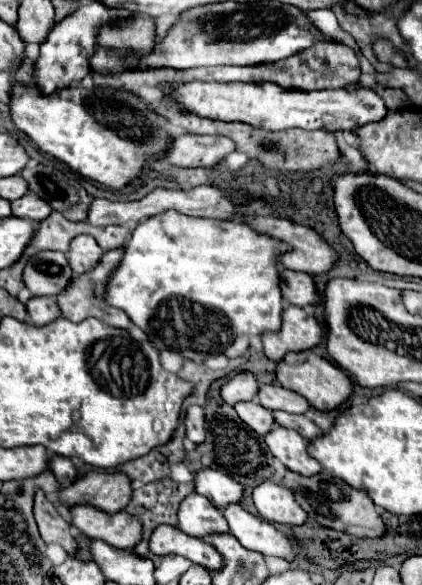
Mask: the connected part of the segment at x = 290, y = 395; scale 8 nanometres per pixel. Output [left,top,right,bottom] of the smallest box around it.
[258,384,310,414]

